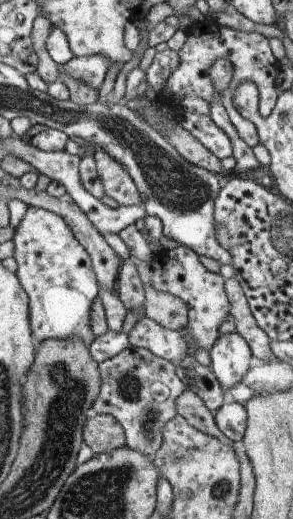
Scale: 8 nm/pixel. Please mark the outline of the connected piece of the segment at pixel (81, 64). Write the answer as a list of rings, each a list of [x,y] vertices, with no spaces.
[[[103,55],[86,56],[83,58],[73,58],[63,69],[69,77],[73,77],[75,81],[83,81],[89,87],[99,89],[111,67],[111,61],[107,61],[107,57]]]

